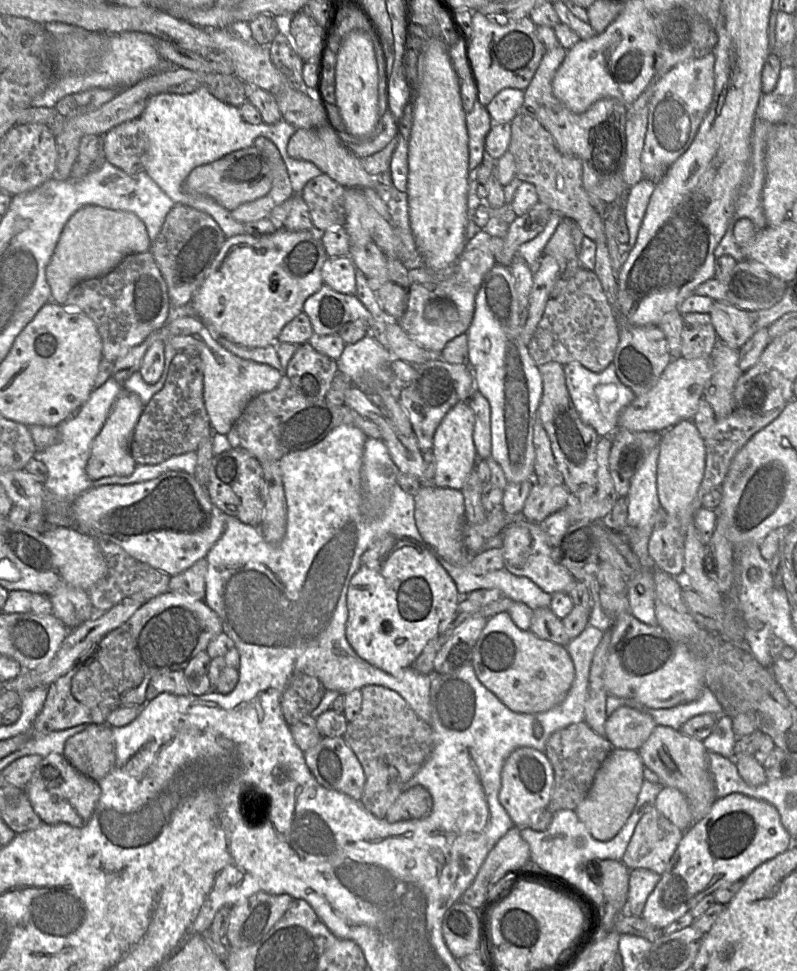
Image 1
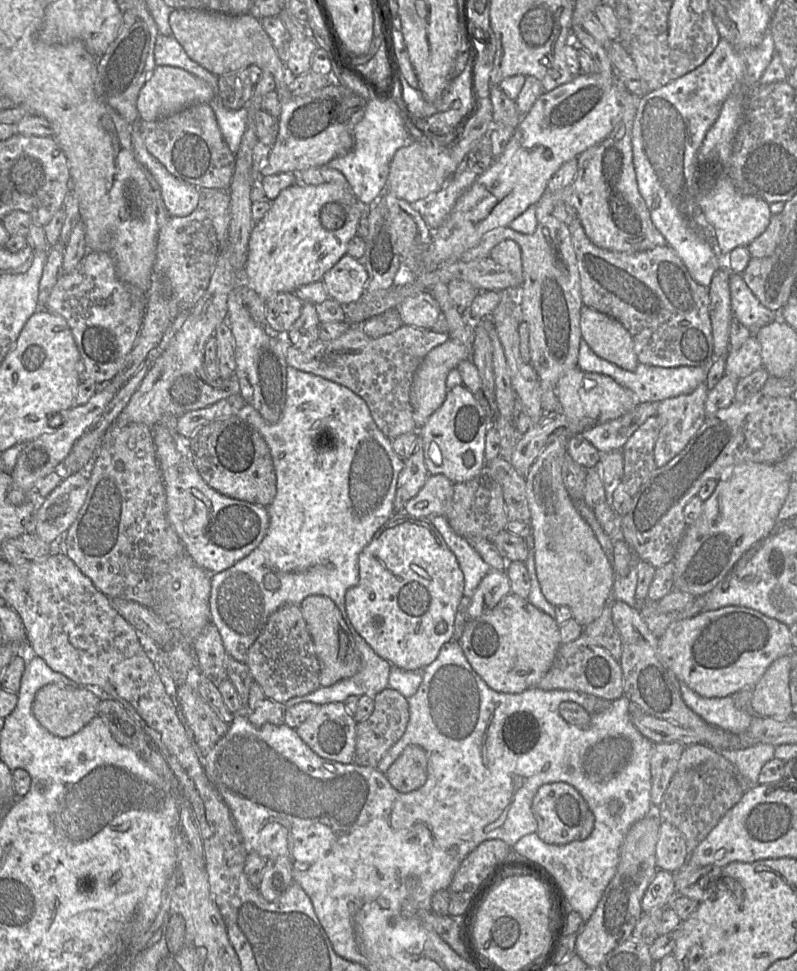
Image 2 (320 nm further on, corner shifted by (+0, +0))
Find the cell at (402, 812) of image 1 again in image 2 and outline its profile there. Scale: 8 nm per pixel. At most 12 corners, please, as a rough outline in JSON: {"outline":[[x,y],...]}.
{"outline":[[410,744],[385,775],[397,791],[425,784],[425,750]]}

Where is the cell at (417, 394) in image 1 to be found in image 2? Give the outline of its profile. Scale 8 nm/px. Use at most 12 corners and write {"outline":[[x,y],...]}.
{"outline":[[420,438],[399,473],[394,508],[402,511],[429,476]]}

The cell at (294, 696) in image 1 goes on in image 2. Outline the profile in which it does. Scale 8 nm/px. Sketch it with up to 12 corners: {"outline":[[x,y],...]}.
{"outline":[[300,605],[281,606],[246,665],[277,703],[320,687]]}

